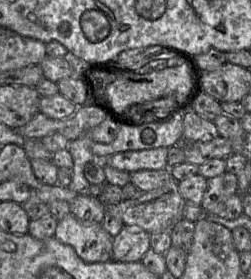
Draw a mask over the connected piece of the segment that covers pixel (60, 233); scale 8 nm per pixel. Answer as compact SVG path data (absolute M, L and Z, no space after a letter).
M72 214L58 221L54 237L73 247L86 263L112 260L113 239L101 223L84 223Z

